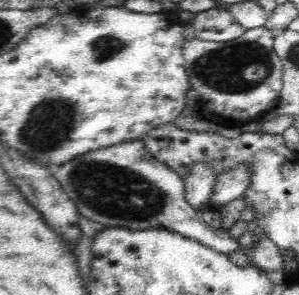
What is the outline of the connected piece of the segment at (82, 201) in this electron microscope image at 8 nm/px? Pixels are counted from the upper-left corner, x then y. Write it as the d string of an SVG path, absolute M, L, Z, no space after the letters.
M142 140L123 142L117 146L111 146L111 148L89 152L89 154L77 158L75 162L71 160L55 170L57 172L53 176L61 182L63 192L75 202L79 214L97 224L103 224L105 227L121 226L121 228L131 230L167 229L202 242L203 245L210 246L219 254L228 255L230 252L239 251L237 240L232 239L228 231L221 231L221 229L207 225L203 220L202 213L197 212L185 202L184 181L169 167L151 158L151 155L144 150Z

